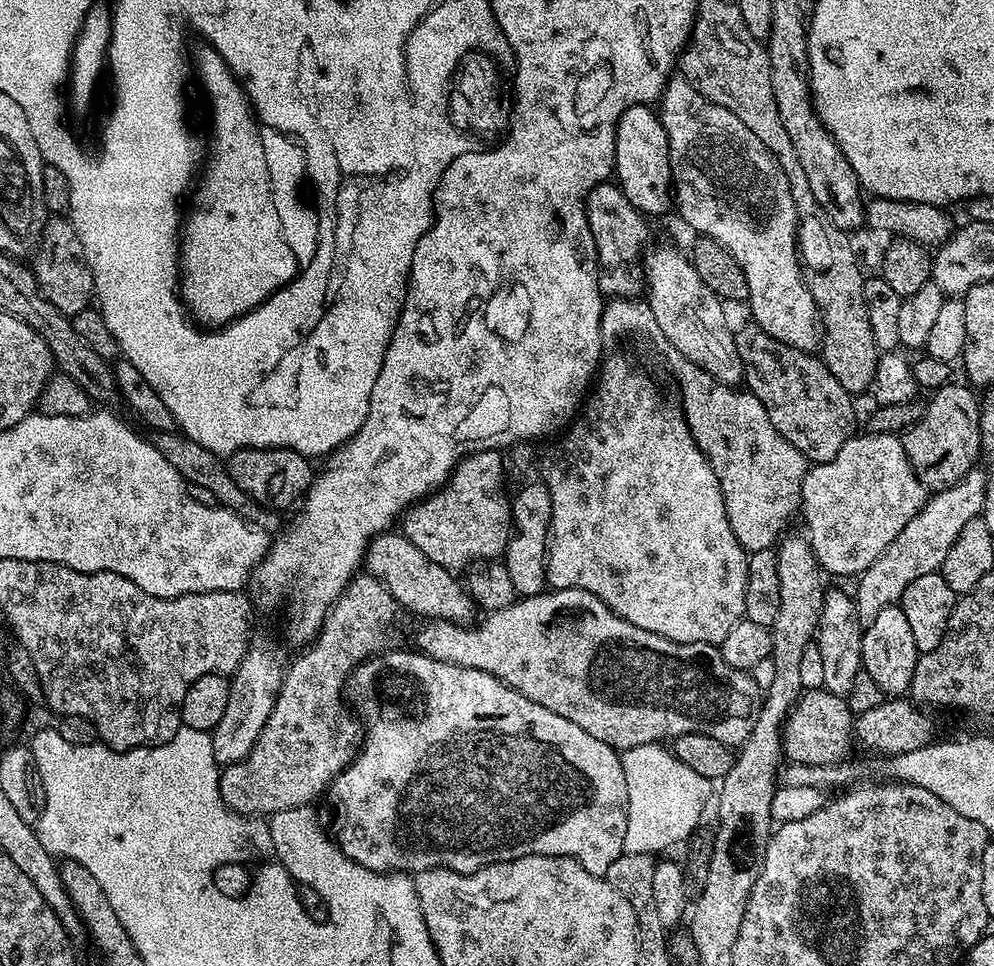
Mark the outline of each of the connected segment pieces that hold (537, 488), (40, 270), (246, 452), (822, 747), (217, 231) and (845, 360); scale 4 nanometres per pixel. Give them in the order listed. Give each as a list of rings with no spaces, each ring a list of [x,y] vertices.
[[[543,482],[528,484],[517,496],[511,497],[510,503],[513,529],[502,563],[504,569],[510,574],[510,582],[514,582],[517,597],[536,596],[546,588],[546,561],[552,523],[550,490]]]
[[[52,218],[44,226],[43,237],[30,260],[41,293],[62,314],[73,317],[86,310],[94,300],[94,278],[82,250],[82,242],[74,230],[71,219]]]
[[[243,448],[227,457],[226,463],[230,478],[234,478],[235,484],[246,490],[254,502],[277,510],[285,510],[296,499],[297,503],[314,479],[313,461],[289,448]]]
[[[808,690],[803,693],[793,706],[784,723],[783,755],[794,764],[839,764],[854,748],[854,716],[848,710],[848,701],[845,697],[835,696],[833,692],[823,690]]]
[[[211,46],[203,47],[197,50],[196,60],[194,56],[194,72],[200,75],[200,84],[208,95],[208,108],[212,111],[212,148],[210,144],[206,152],[206,163],[195,189],[196,201],[192,204],[192,213],[189,216],[187,213],[182,224],[178,291],[185,309],[197,325],[219,330],[263,304],[284,285],[292,283],[298,267],[283,237],[278,212],[275,210],[270,174],[267,173],[259,137],[261,125],[244,95],[240,81],[222,54],[218,54],[218,50]]]
[[[801,215],[800,225],[796,227],[796,246],[800,249],[800,266],[804,270],[804,281],[808,283],[810,294],[820,312],[822,359],[830,374],[834,374],[834,378],[842,382],[846,391],[853,394],[867,393],[874,382],[874,370],[878,366],[881,351],[874,342],[874,330],[870,330],[870,322],[866,314],[864,297],[866,272],[860,269],[860,264],[856,261],[856,252],[848,241],[849,233],[833,226],[823,215],[815,215]]]

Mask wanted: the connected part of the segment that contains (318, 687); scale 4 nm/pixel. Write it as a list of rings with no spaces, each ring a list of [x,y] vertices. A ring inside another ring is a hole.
[[[367,574],[353,576],[344,593],[328,611],[319,636],[301,651],[305,652],[293,664],[291,661],[287,665],[280,693],[276,695],[274,710],[270,710],[270,718],[266,720],[266,726],[248,757],[237,764],[227,765],[221,771],[221,796],[230,810],[239,815],[269,818],[278,811],[311,805],[314,802],[312,800],[331,789],[336,775],[351,764],[362,744],[361,721],[349,711],[346,704],[344,709],[340,695],[345,695],[353,670],[381,651],[384,627],[395,622],[396,612],[398,613],[396,599],[381,580]]]

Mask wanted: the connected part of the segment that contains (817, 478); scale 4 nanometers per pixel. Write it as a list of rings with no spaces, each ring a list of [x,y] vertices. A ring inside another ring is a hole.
[[[868,432],[853,434],[849,440],[825,464],[812,464],[802,482],[802,520],[808,523],[806,537],[811,544],[813,554],[825,573],[833,572],[836,576],[855,577],[865,572],[879,556],[884,553],[886,546],[894,542],[898,534],[902,534],[902,526],[914,518],[914,514],[926,499],[924,484],[916,476],[906,458],[904,441],[900,436],[890,434],[874,434]]]

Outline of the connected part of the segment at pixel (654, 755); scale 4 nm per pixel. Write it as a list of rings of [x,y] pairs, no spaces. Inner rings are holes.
[[[659,743],[623,749],[620,761],[626,774],[628,795],[625,853],[657,854],[674,847],[679,840],[687,841],[703,821],[700,819],[704,816],[708,795],[714,792],[713,781],[694,774],[690,766],[678,762],[678,758]]]

